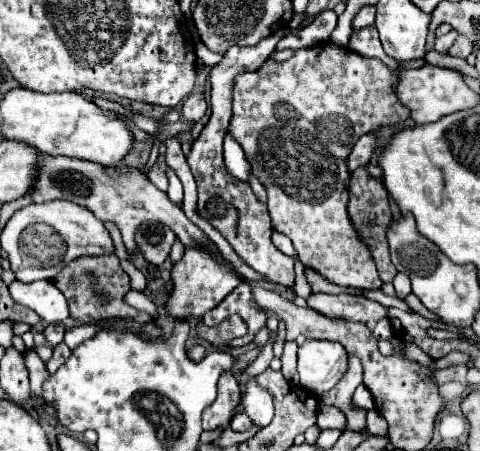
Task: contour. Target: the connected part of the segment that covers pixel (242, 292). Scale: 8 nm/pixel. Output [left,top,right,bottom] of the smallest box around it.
[203,284,267,346]

